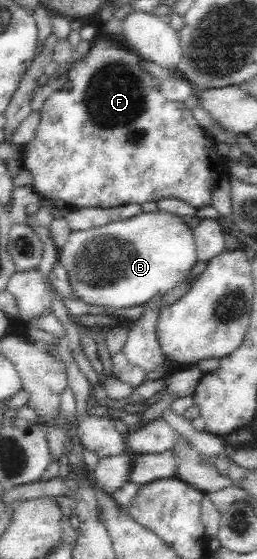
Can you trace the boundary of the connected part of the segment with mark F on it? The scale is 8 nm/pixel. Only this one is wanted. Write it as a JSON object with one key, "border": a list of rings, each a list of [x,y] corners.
{"border":[[[99,35],[93,40],[91,50],[84,59],[73,64],[72,72],[69,73],[71,87],[55,90],[43,101],[43,106],[39,109],[39,123],[37,123],[35,137],[21,147],[23,169],[33,176],[31,186],[41,199],[59,201],[69,208],[109,208],[127,203],[155,202],[163,197],[175,197],[195,209],[210,203],[209,185],[217,181],[217,178],[226,171],[226,159],[217,152],[215,142],[204,134],[190,110],[185,108],[181,102],[168,100],[162,93],[159,93],[157,78],[143,71],[138,64],[138,59],[135,53],[127,50],[121,42],[116,42],[115,38]]]}

